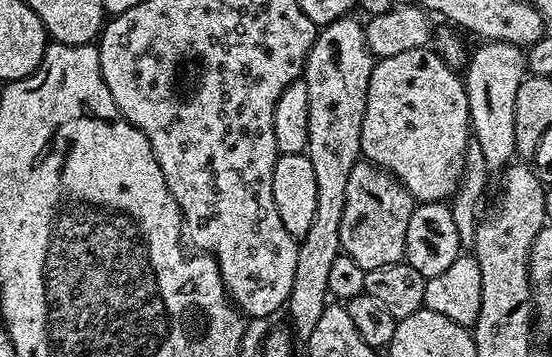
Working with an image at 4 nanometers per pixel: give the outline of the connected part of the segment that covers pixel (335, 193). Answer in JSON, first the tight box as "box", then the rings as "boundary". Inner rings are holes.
{"box":[286,16,376,339],"boundary":[[[354,16],[341,17],[322,26],[315,34],[315,42],[303,65],[302,80],[309,91],[309,143],[305,150],[307,157],[313,163],[313,175],[317,178],[317,211],[313,215],[313,224],[309,231],[299,241],[297,251],[297,275],[293,275],[293,291],[287,300],[286,312],[291,312],[291,325],[294,336],[306,339],[313,335],[313,327],[317,319],[321,319],[321,311],[329,303],[327,284],[329,270],[333,268],[333,259],[341,256],[339,243],[339,227],[341,211],[345,205],[345,183],[349,183],[349,171],[361,154],[361,119],[365,119],[365,99],[369,89],[369,75],[373,71],[376,58],[371,55],[367,45],[367,31],[362,20],[354,21]]]}

